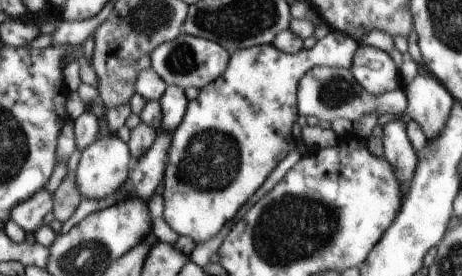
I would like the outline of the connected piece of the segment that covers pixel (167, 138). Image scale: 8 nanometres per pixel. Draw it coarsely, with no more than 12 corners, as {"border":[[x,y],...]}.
{"border":[[160,128],[133,160],[120,201],[148,203],[162,183],[173,131]]}

